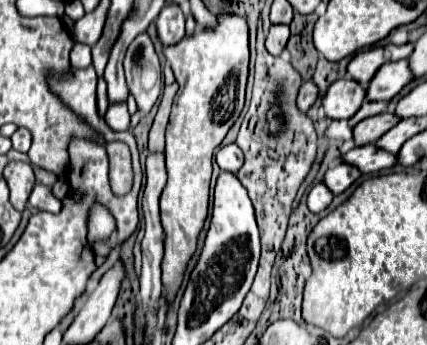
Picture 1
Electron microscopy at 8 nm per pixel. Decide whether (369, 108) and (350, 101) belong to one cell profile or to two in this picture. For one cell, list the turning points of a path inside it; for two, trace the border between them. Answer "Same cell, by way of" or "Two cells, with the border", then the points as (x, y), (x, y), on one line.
Two cells, with the border (348, 121), (349, 118), (351, 118), (351, 116), (354, 116), (359, 111), (359, 108), (363, 105), (363, 102), (366, 101), (366, 99)

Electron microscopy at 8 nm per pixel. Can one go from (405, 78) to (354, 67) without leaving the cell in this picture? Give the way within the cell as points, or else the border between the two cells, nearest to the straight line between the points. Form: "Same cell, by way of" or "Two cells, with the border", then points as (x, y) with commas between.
Two cells, with the border (366, 87), (369, 87), (371, 80), (375, 77), (375, 74), (377, 73), (377, 70), (380, 70), (384, 65), (386, 65), (387, 62), (399, 61)

